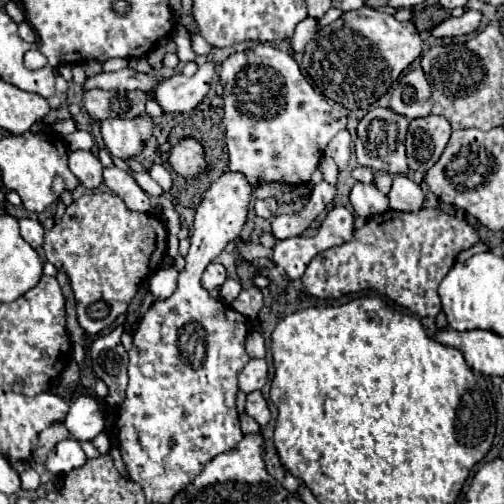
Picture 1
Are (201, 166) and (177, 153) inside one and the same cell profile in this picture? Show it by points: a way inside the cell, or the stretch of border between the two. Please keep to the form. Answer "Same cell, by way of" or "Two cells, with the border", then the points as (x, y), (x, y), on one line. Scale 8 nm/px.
Same cell, by way of (190, 158)

